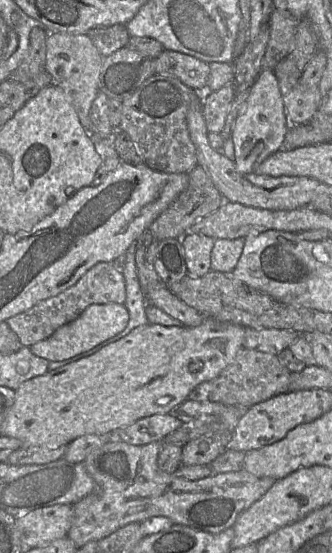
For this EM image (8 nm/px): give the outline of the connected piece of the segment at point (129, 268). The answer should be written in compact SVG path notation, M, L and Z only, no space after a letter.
M134 241L127 249L125 253L124 266L122 269L119 269L123 273L126 283L126 300L124 306L129 312L129 322L122 332L102 342L101 347L104 347L123 338L133 329L139 326L148 324L146 315L146 297L141 290L137 276L137 268L135 263L135 246L136 241Z

